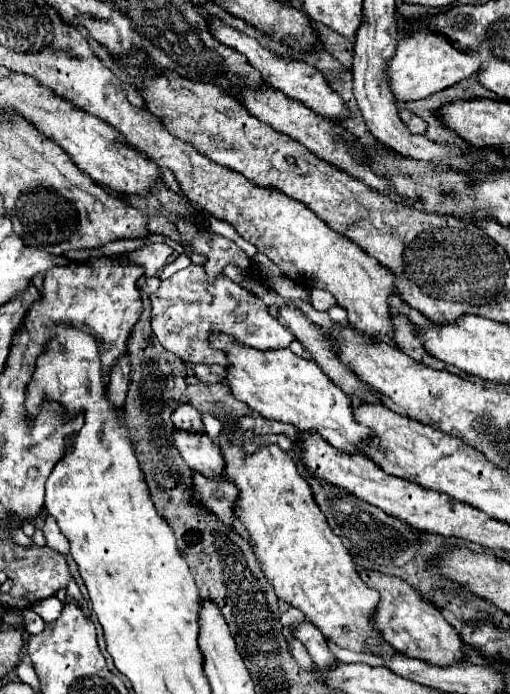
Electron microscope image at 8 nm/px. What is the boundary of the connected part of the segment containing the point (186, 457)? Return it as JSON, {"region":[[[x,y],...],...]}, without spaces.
{"region":[[[174,430],[174,446],[178,448],[182,460],[206,478],[218,478],[224,472],[224,458],[216,442],[212,442],[204,432],[192,434],[186,430]]]}

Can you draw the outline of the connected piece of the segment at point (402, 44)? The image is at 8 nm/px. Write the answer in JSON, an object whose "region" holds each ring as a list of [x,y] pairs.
{"region":[[[418,30],[398,42],[396,54],[388,60],[386,78],[396,102],[414,102],[428,98],[464,78],[470,78],[476,72],[478,58],[474,58],[474,54],[462,54],[460,50],[454,50],[454,46],[446,42],[446,38],[430,34],[428,30]]]}

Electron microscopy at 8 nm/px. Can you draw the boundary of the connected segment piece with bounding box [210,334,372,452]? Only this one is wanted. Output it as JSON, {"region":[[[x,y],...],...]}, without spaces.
{"region":[[[212,334],[210,346],[222,350],[228,358],[226,384],[236,400],[248,404],[260,416],[294,424],[298,432],[318,432],[338,450],[358,452],[360,442],[370,438],[372,430],[360,426],[352,416],[352,400],[322,372],[314,360],[296,356],[290,348],[256,350],[234,342],[228,334]]]}

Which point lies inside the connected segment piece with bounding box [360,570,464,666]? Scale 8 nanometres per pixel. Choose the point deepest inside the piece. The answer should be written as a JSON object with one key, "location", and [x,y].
{"location":[406,621]}

